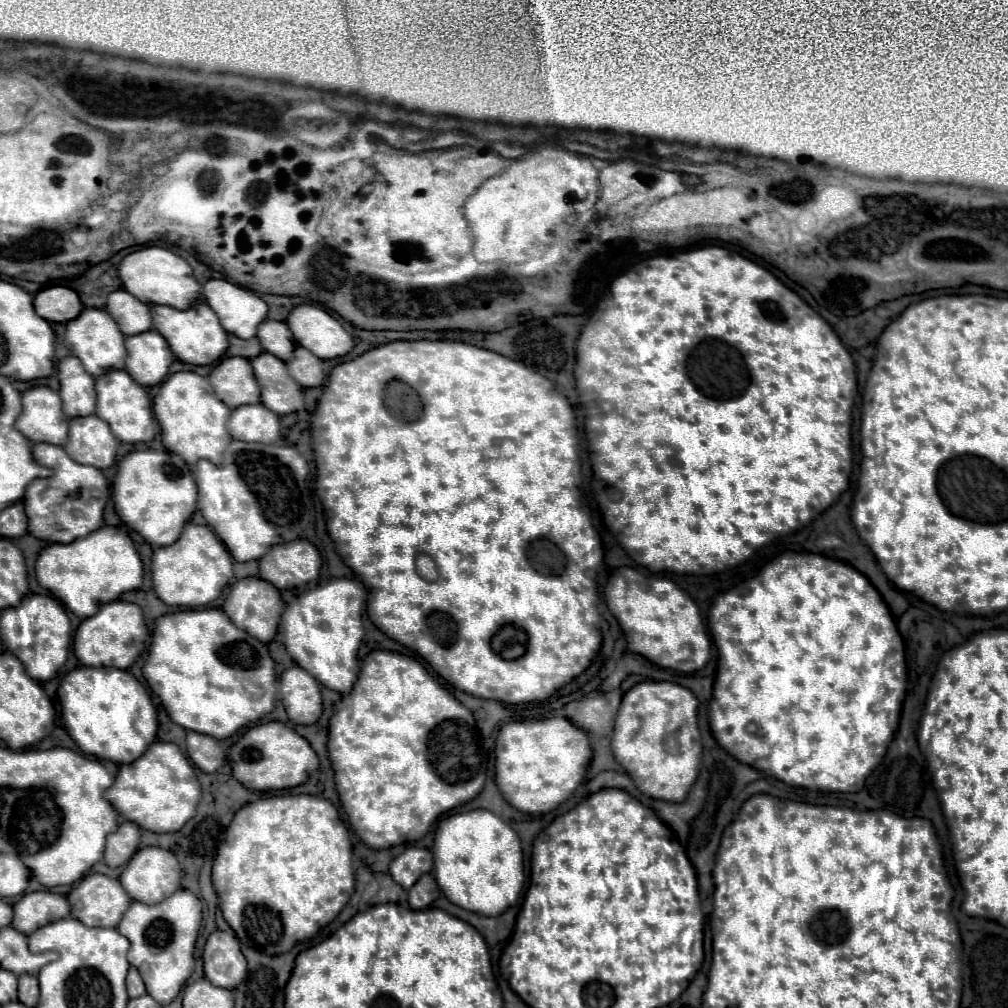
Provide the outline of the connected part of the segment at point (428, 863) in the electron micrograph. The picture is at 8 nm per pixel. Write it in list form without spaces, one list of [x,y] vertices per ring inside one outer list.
[[[407,847],[397,859],[391,861],[389,873],[403,887],[409,889],[423,875],[433,871],[433,855],[423,847]]]

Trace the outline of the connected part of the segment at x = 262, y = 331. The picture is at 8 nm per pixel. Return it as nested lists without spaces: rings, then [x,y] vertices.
[[[263,321],[261,327],[257,327],[257,337],[265,351],[277,355],[281,361],[291,359],[295,341],[285,321]]]

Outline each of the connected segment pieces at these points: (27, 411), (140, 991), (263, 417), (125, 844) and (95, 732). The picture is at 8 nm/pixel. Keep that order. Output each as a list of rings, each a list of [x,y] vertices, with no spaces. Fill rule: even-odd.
[[[35,385],[23,393],[23,411],[15,423],[15,427],[33,443],[53,443],[53,445],[65,445],[67,433],[69,433],[69,417],[61,411],[61,399],[59,393],[45,385]]]
[[[131,967],[129,975],[127,975],[127,991],[129,991],[129,997],[145,995],[145,983],[143,983],[143,979],[135,967]]]
[[[263,403],[237,407],[229,419],[229,433],[233,439],[257,441],[257,443],[275,443],[279,439],[279,415],[273,415]]]
[[[123,821],[119,829],[107,839],[105,863],[109,867],[125,865],[131,859],[131,855],[139,849],[139,835],[141,835],[141,829],[135,823]]]
[[[75,667],[57,689],[61,715],[71,739],[85,755],[113,763],[133,763],[155,741],[157,715],[147,689],[129,673],[115,667]]]

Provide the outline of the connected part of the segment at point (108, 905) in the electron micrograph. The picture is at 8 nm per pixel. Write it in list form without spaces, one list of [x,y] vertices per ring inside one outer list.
[[[99,873],[83,877],[71,889],[67,899],[71,903],[71,917],[95,927],[117,927],[131,905],[119,879]]]

